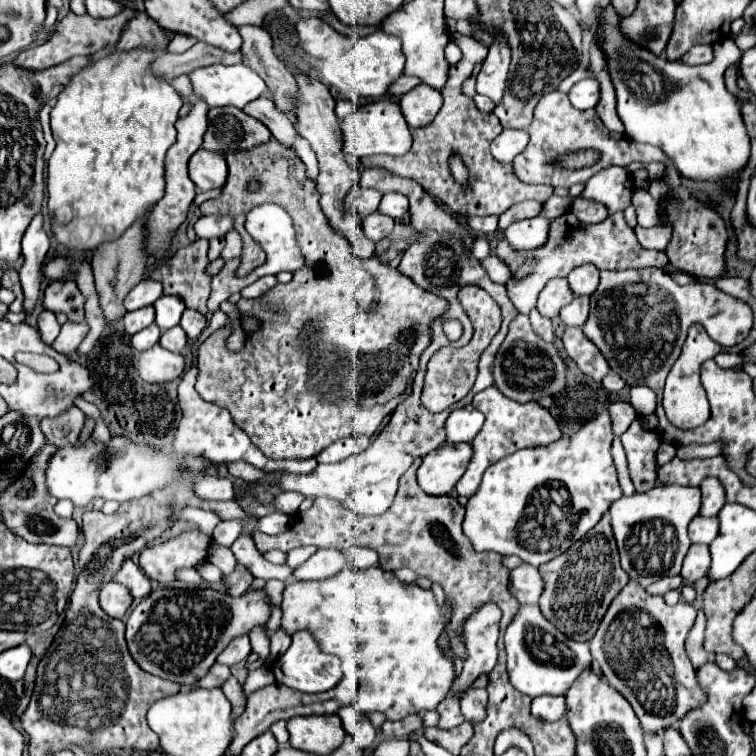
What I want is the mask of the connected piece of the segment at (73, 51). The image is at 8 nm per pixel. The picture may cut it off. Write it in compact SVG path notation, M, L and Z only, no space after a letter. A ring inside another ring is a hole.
M125 8L123 12L119 12L117 16L113 18L91 18L91 16L77 16L73 12L69 12L57 26L55 26L55 32L49 40L45 40L43 44L35 46L35 48L29 48L29 50L23 50L17 58L15 58L15 64L17 66L23 66L27 70L43 70L43 68L49 68L49 66L57 66L73 56L91 56L91 54L97 54L99 50L107 48L107 46L115 46L119 36L121 36L121 30L125 28L127 20L133 16L133 10Z

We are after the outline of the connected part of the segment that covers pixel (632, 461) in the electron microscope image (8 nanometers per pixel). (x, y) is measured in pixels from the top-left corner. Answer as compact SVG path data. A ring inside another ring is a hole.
M635 418L629 430L623 434L623 448L627 454L629 476L637 492L647 492L657 484L657 448L659 438L651 430L643 428L643 420Z

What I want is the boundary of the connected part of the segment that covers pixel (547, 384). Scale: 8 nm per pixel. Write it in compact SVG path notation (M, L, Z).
M519 314L511 326L505 342L501 344L495 362L493 362L493 378L495 386L499 388L501 394L507 398L527 404L527 402L537 402L543 396L559 396L567 388L567 366L561 360L557 348L553 344L547 344L541 340L529 324L529 318Z

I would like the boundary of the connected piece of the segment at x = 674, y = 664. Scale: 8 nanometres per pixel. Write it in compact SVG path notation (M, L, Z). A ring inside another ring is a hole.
M629 580L613 598L591 642L593 664L629 700L647 734L659 734L665 726L679 722L689 710L705 704L705 692L685 652L685 638L695 622L695 614L689 602L679 600L675 606L669 606L663 596L651 596L639 582Z

